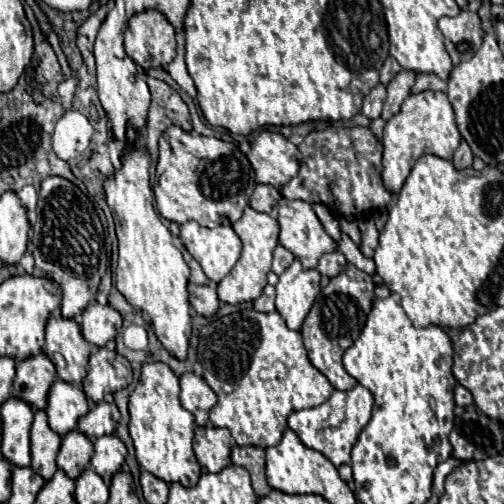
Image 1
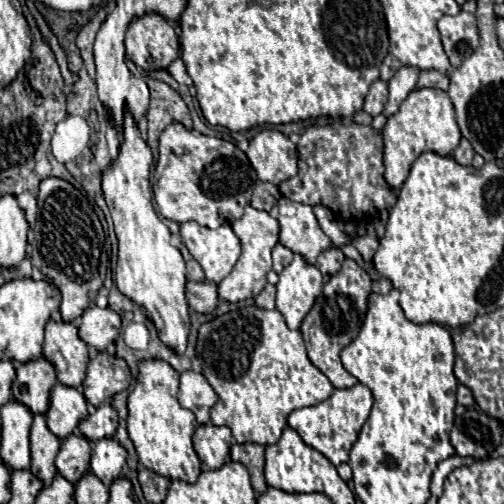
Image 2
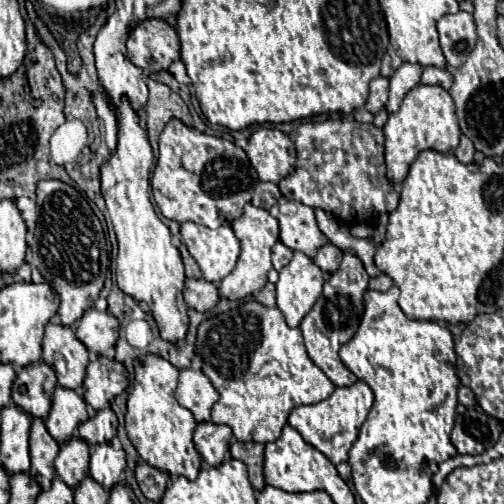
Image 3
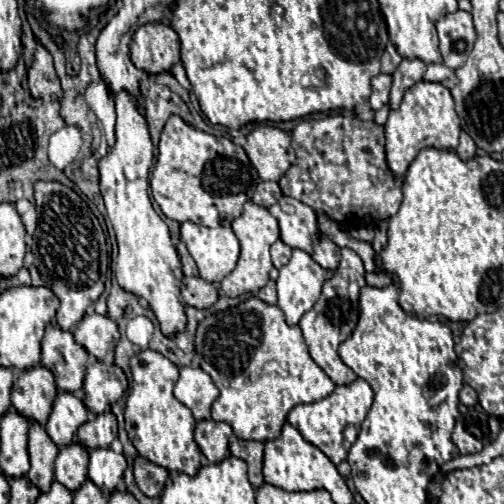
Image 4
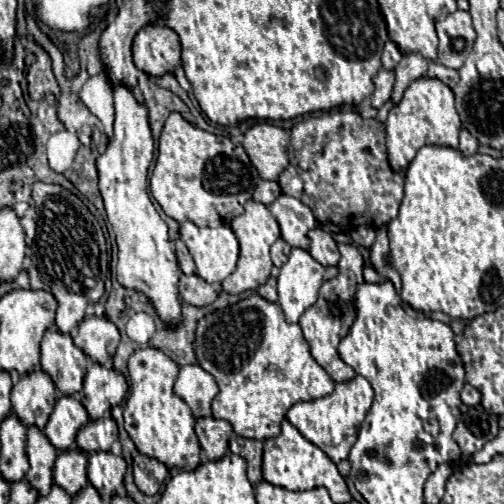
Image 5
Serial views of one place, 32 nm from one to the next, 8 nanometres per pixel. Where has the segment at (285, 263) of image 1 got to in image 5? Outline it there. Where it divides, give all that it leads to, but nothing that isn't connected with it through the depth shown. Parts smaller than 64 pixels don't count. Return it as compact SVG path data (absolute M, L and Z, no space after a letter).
M278 238L272 248L270 248L270 254L272 254L272 262L274 266L282 266L286 260L288 260L288 254L290 254L290 244L284 242L284 238Z

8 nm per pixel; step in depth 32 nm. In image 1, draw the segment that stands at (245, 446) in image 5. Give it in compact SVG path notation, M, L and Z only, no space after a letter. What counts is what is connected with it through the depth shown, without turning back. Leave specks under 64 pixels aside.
M234 446L232 454L230 454L232 462L238 466L244 466L250 472L252 478L252 488L258 496L266 496L272 488L266 482L266 460L264 460L264 448L256 448L256 446Z

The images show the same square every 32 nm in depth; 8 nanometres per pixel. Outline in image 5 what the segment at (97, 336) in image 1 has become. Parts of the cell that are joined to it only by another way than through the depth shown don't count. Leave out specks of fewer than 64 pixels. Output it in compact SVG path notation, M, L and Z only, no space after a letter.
M86 316L78 324L76 336L72 340L88 358L104 366L116 352L116 346L120 342L120 332L108 318Z

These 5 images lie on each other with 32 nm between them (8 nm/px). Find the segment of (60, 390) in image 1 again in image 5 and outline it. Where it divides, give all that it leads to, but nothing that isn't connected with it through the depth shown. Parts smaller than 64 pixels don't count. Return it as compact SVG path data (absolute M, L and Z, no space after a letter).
M60 396L54 412L50 414L50 420L44 428L44 434L48 436L50 444L62 452L64 448L70 448L76 440L76 432L88 424L88 412L84 410L84 406L72 398L72 396Z

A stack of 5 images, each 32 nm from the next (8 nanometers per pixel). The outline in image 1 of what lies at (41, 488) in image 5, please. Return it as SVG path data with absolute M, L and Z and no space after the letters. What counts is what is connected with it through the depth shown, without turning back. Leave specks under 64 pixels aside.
M38 410L34 414L32 430L30 430L30 450L32 450L32 470L40 472L40 476L48 482L56 468L56 456L60 450L60 436L50 430L46 412Z

